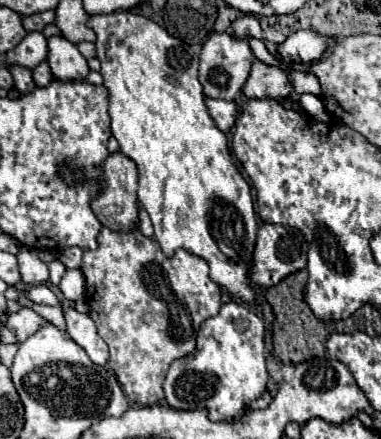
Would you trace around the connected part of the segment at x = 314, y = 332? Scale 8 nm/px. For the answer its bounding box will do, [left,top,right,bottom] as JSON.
[266,271,334,365]

